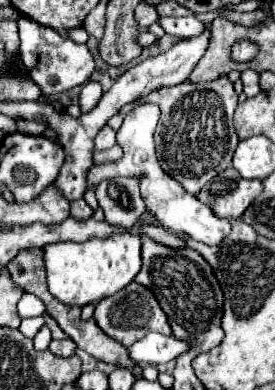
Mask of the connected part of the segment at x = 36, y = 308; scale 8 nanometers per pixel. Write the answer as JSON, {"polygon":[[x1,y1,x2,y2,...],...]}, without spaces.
{"polygon":[[23,293,21,301,17,303,17,309,19,309,19,315,25,319,25,317,41,315,45,311,45,305,33,293]]}

